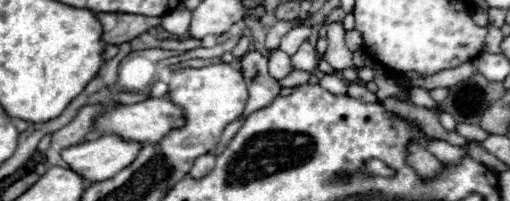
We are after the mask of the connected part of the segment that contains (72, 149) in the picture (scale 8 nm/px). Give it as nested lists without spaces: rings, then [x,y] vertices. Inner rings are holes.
[[[101,136],[65,148],[61,158],[87,184],[93,184],[113,178],[121,168],[127,168],[139,150],[141,144],[129,144],[119,136]]]

